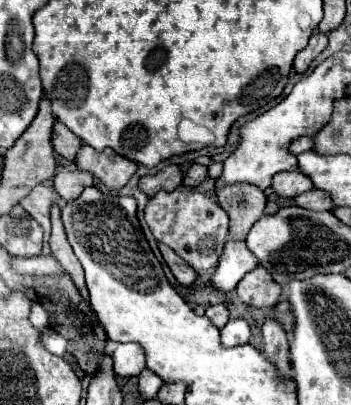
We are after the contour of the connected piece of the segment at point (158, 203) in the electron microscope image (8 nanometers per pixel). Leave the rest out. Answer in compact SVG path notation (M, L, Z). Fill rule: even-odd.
M196 190L158 192L144 208L144 218L158 242L170 246L180 258L184 258L196 272L206 272L218 264L218 256L228 238L228 214L226 210L206 194Z

